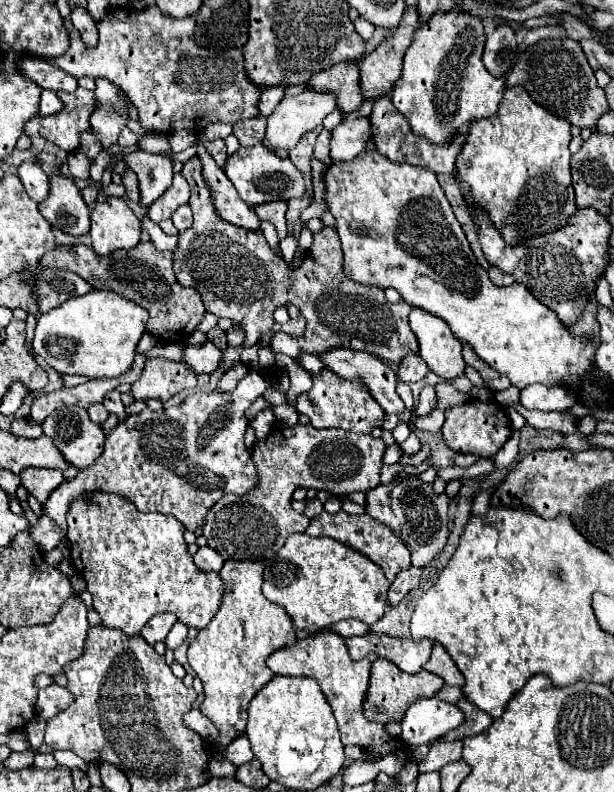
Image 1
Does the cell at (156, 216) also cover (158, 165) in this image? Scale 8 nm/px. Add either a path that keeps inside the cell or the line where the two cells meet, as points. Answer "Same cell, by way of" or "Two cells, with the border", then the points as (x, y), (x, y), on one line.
Two cells, with the border (148, 208), (166, 190), (168, 190), (169, 185), (171, 185), (171, 183), (173, 182), (173, 174)

